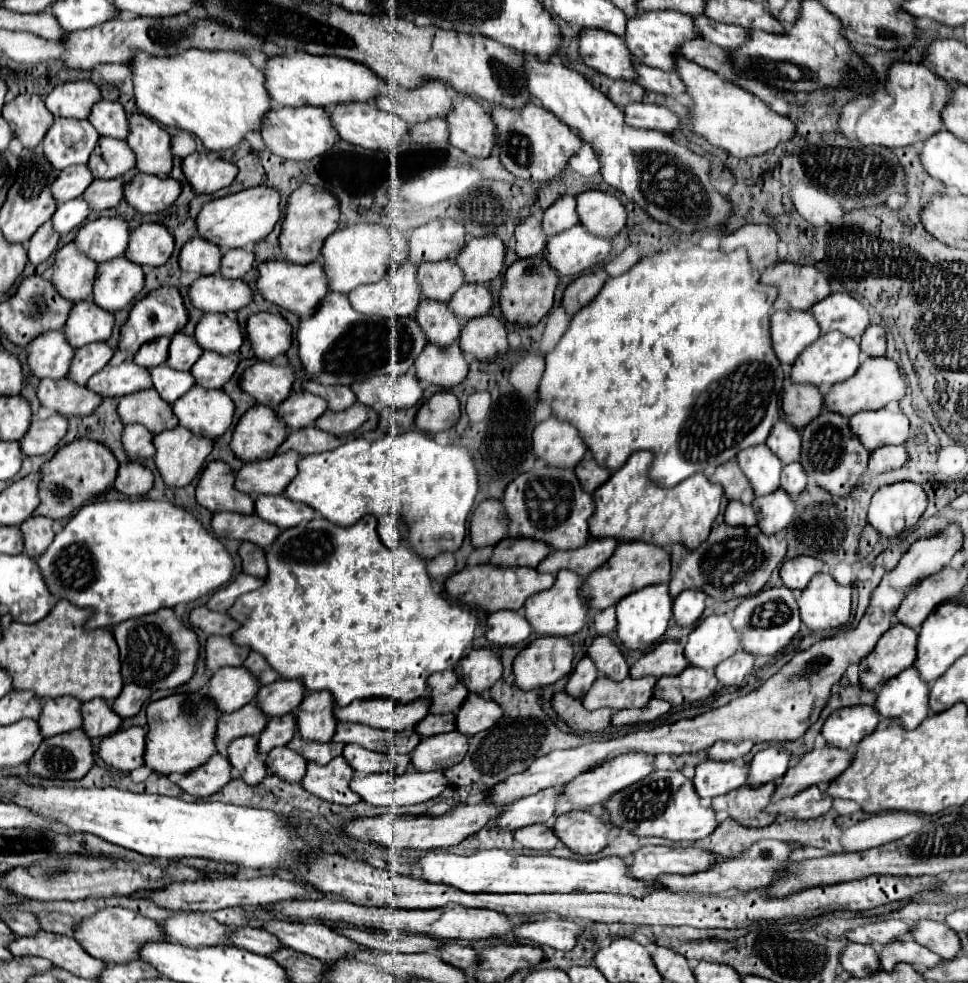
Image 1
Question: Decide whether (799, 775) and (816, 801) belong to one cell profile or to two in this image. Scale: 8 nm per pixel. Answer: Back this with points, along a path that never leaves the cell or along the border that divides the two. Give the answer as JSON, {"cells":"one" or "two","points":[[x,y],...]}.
{"cells":"two","points":[[772,802],[775,802],[776,800],[791,798],[792,796],[798,795],[801,791],[804,791],[805,789],[812,787],[813,785],[823,787]]}

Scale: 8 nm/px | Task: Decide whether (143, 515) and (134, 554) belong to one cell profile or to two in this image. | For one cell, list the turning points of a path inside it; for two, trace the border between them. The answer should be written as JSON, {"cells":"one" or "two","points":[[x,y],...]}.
{"cells":"one","points":[[125,535]]}

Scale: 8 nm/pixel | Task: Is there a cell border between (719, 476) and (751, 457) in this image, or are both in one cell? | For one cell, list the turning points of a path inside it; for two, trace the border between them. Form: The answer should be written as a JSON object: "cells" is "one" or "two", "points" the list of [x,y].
{"cells":"two","points":[[735,459],[736,462],[739,464],[741,471],[743,471],[743,473],[747,476],[747,479],[751,484],[751,489],[753,489],[756,496]]}

